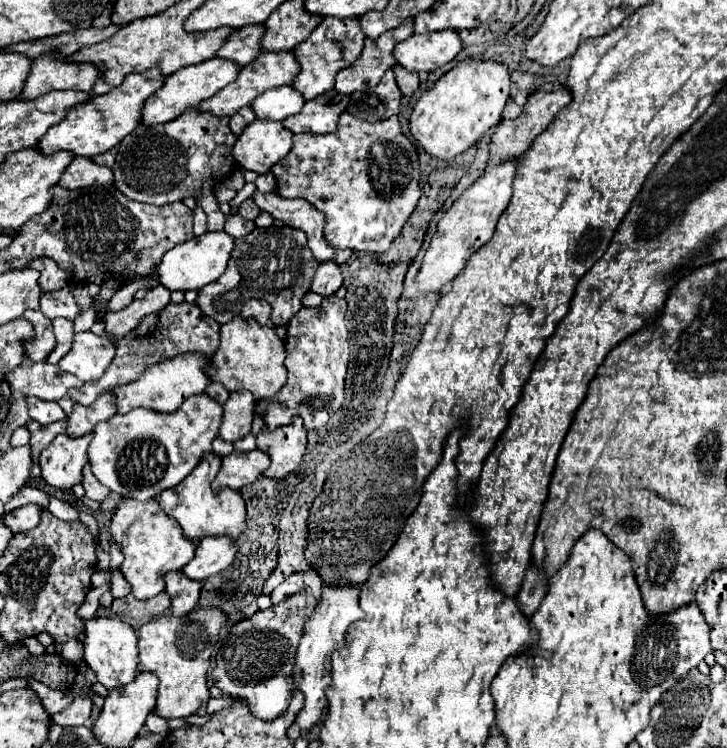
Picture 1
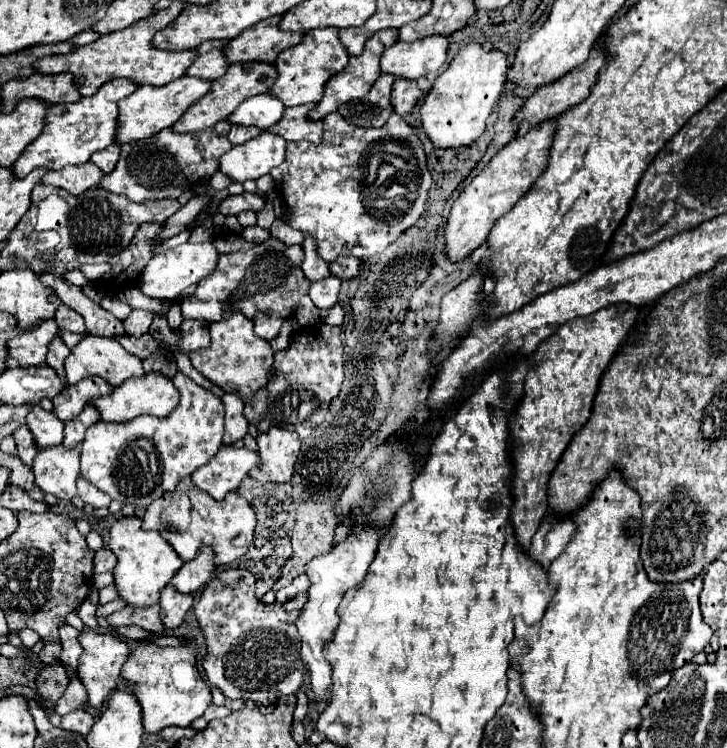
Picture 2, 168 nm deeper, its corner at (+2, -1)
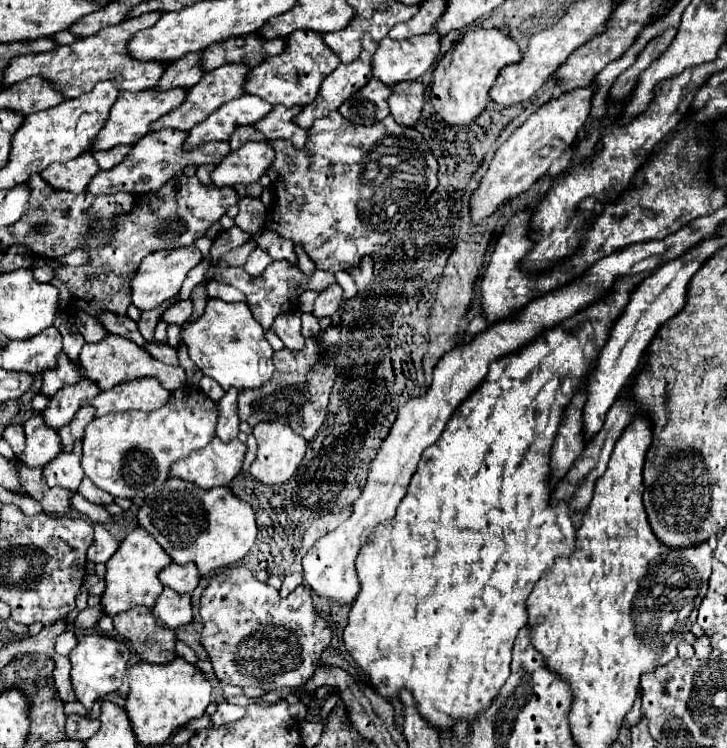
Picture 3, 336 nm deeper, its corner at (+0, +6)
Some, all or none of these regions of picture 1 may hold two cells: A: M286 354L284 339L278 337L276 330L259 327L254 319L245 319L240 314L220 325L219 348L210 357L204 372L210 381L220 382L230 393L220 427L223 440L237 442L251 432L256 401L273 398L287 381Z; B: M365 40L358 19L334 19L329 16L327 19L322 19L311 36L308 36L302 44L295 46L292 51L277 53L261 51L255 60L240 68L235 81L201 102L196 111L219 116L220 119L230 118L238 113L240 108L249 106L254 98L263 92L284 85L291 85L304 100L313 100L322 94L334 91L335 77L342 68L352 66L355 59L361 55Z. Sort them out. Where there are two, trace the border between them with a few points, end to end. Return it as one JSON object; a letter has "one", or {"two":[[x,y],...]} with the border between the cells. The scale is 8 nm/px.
{"A":{"two":[[230,393],[237,390],[247,390],[256,400]]},"B":{"two":[[292,51],[299,69],[290,84]]}}

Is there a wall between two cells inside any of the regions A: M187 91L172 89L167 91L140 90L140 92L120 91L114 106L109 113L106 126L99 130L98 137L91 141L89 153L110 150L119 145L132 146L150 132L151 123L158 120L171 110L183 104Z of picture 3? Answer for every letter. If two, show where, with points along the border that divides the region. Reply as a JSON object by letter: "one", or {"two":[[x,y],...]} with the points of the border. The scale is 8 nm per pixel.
{"A":"one"}

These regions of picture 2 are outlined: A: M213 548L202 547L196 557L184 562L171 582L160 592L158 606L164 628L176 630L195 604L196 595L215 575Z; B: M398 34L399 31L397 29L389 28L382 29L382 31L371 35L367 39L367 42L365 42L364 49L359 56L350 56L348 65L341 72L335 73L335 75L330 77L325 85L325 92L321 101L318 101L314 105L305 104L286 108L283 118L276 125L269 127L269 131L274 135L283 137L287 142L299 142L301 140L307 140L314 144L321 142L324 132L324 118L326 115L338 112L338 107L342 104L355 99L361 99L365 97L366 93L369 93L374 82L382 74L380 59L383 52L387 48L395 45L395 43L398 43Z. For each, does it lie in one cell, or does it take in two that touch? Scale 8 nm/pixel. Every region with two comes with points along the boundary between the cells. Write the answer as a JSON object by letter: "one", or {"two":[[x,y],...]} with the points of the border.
{"A":{"two":[[170,582],[181,592],[193,593],[195,595]]},"B":{"two":[[312,105],[308,117],[310,119],[323,120]]}}

